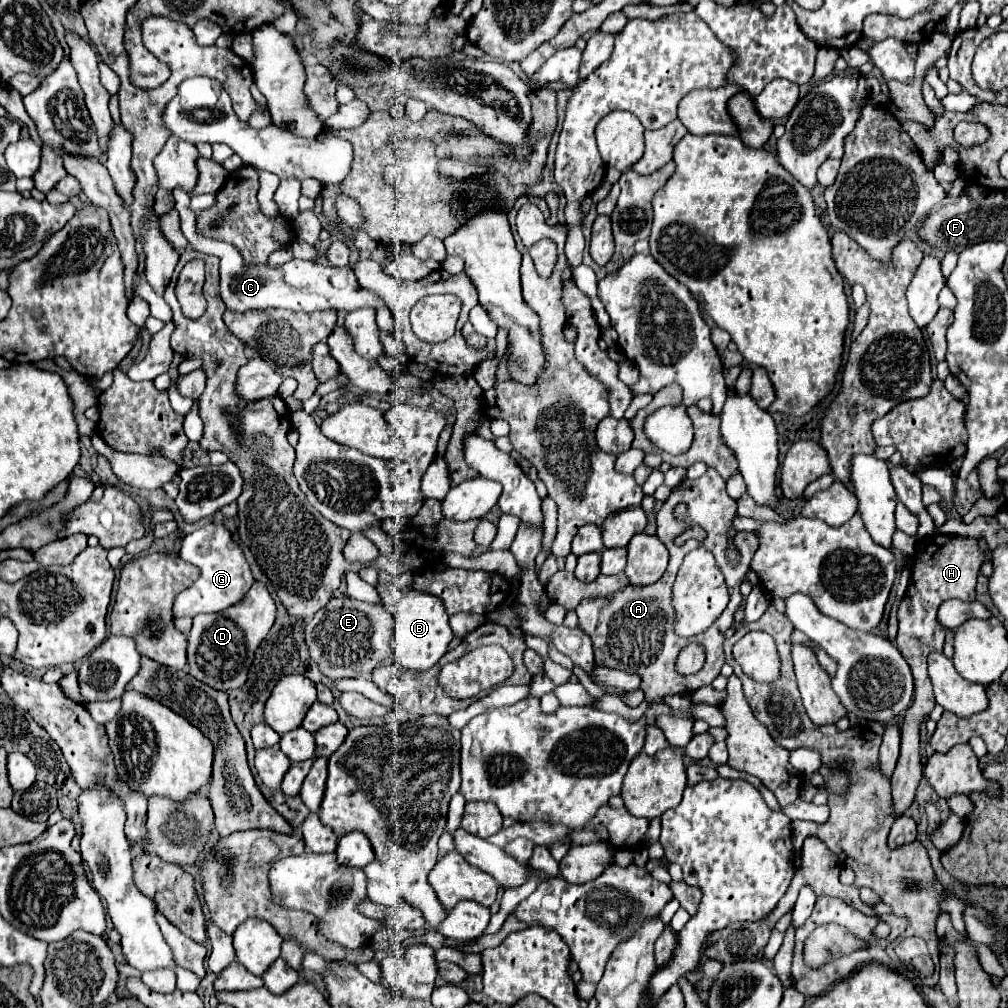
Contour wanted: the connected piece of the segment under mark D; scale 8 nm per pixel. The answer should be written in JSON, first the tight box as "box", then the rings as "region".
{"box":[186,582,276,692],"region":[[[254,582],[254,586],[238,604],[222,612],[196,616],[192,630],[188,634],[186,670],[190,672],[190,676],[216,690],[226,692],[226,690],[242,688],[242,684],[246,684],[246,676],[254,660],[254,652],[270,632],[274,618],[276,618],[274,600],[260,582]]]}

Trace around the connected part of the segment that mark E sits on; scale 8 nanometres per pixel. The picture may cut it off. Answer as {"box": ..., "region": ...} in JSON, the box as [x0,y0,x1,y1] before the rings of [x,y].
{"box":[304,596,392,678],"region":[[[336,596],[308,622],[304,640],[310,648],[310,656],[318,662],[318,668],[324,676],[356,678],[370,674],[390,656],[392,624],[392,614],[384,606],[358,602],[350,596]]]}

